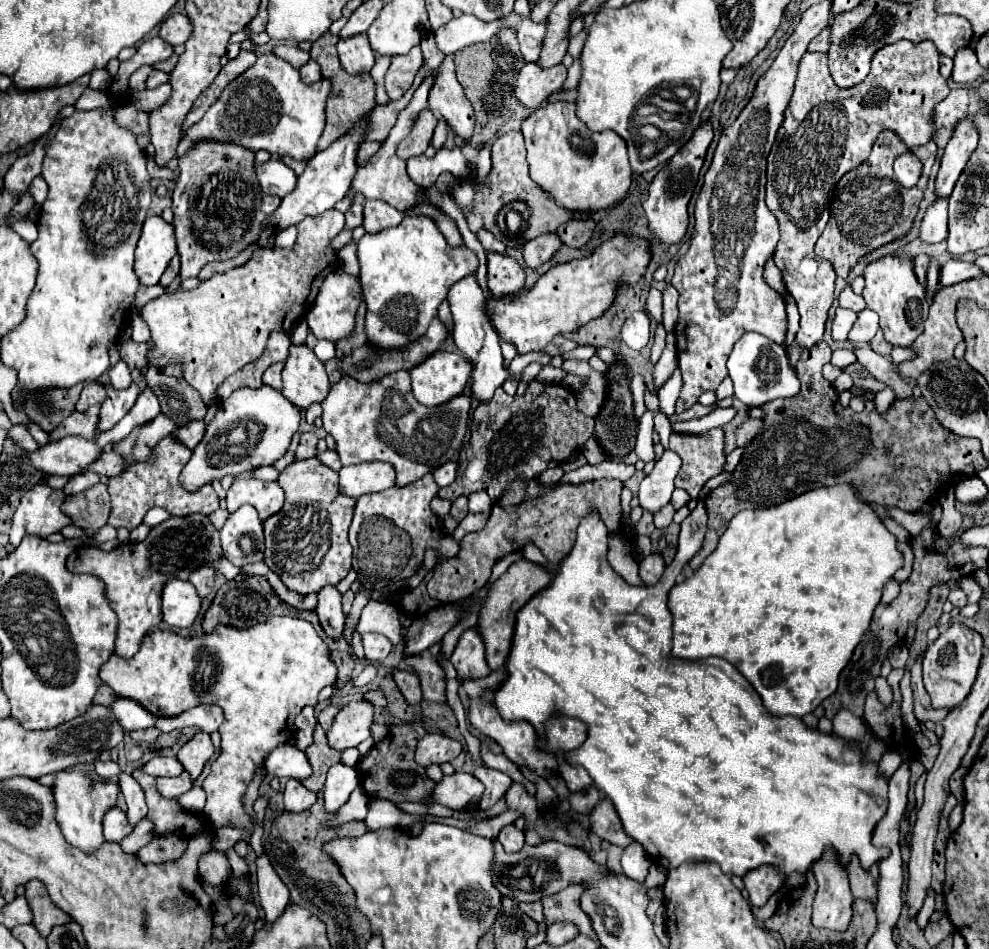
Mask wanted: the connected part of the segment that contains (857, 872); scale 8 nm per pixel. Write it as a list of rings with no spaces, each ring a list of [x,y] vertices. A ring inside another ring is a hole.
[[[854,857],[848,865],[848,877],[850,877],[850,889],[854,899],[868,899],[872,905],[876,905],[878,895],[878,865],[872,865],[870,871],[864,871],[858,865],[858,859]]]

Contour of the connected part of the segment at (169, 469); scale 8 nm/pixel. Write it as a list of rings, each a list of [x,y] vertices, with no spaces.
[[[166,437],[154,447],[152,453],[156,453],[156,463],[152,463],[152,461],[136,463],[122,475],[108,479],[108,491],[112,497],[108,525],[112,525],[114,529],[126,527],[128,531],[132,531],[134,527],[138,527],[142,523],[142,519],[150,507],[164,507],[170,515],[180,515],[180,517],[186,517],[192,513],[210,515],[218,509],[220,499],[218,499],[216,491],[212,489],[212,485],[206,485],[204,489],[200,489],[196,493],[184,493],[178,485],[178,475],[192,453],[190,449],[186,449],[184,445],[180,445],[174,439]]]

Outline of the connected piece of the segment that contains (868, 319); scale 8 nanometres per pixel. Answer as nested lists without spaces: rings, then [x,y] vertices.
[[[864,309],[864,311],[858,313],[858,319],[856,319],[854,327],[850,329],[848,341],[852,341],[852,343],[872,341],[876,331],[878,331],[878,317],[876,317],[876,313],[870,311],[870,309]]]

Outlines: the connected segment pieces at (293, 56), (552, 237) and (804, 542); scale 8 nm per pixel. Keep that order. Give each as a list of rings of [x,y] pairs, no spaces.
[[[276,45],[274,47],[274,53],[278,55],[278,57],[282,57],[284,61],[288,61],[292,67],[302,67],[308,59],[310,59],[310,55],[306,53],[306,51],[302,51],[300,47],[296,47],[296,45]]]
[[[546,233],[544,237],[536,237],[522,247],[522,257],[524,257],[524,267],[540,267],[550,257],[560,249],[560,241],[556,241],[556,233]]]
[[[834,485],[834,487],[814,489],[814,491],[802,493],[800,497],[794,497],[790,501],[784,501],[772,509],[738,513],[736,517],[732,517],[732,521],[728,523],[728,529],[722,533],[722,537],[718,541],[718,547],[704,559],[700,569],[690,579],[684,579],[682,583],[678,583],[670,589],[668,607],[670,607],[672,617],[674,617],[672,655],[686,659],[686,661],[698,661],[698,659],[706,659],[706,657],[724,657],[728,663],[736,665],[736,669],[760,693],[764,707],[772,715],[804,717],[806,713],[812,713],[826,697],[830,697],[836,691],[838,673],[846,667],[862,633],[868,629],[870,619],[872,619],[872,609],[880,603],[884,583],[890,581],[892,575],[900,567],[902,567],[902,553],[896,549],[896,537],[880,523],[878,515],[870,509],[870,505],[862,503],[856,497],[856,493],[850,485]]]

